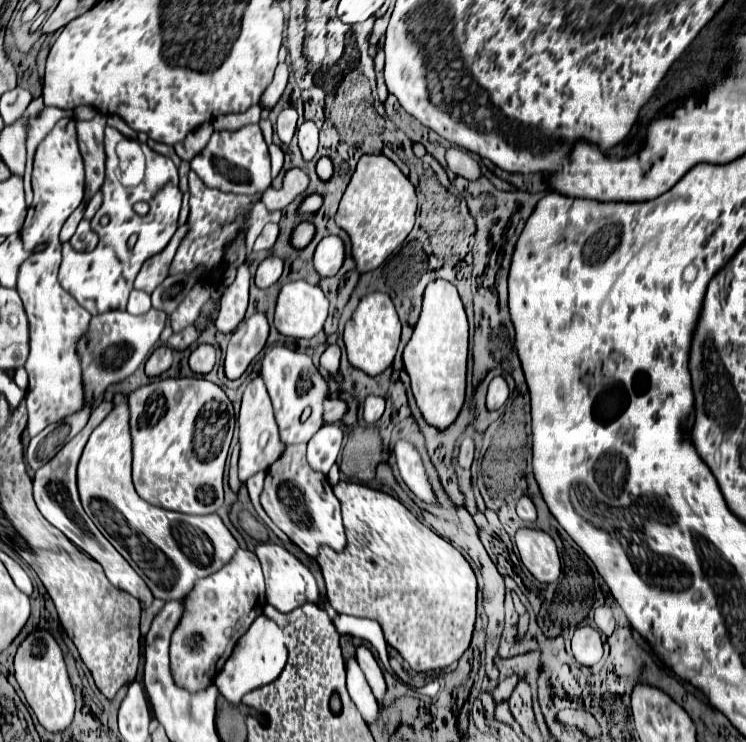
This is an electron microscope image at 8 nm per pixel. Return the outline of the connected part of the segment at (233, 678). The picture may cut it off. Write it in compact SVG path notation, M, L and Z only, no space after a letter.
M258 615L252 621L250 629L236 643L236 647L232 651L232 657L228 657L228 661L224 663L222 671L218 673L216 687L218 687L220 695L228 703L238 705L240 699L242 699L242 695L250 693L252 689L258 689L262 685L272 683L280 675L280 671L284 669L286 659L288 659L288 651L286 651L286 645L284 645L284 633L282 633L282 629L274 621L270 621L268 617Z

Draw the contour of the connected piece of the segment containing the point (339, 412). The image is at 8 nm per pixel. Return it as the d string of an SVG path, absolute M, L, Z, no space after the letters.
M326 399L324 401L324 415L322 415L322 419L324 419L324 423L338 423L340 419L342 419L342 415L344 415L344 403L340 401L340 399Z

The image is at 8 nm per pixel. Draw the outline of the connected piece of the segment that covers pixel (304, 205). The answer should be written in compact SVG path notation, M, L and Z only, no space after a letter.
M308 193L304 199L302 199L302 203L300 203L300 207L298 207L298 213L300 215L312 215L312 213L316 213L318 209L322 207L322 197L318 195L318 193Z

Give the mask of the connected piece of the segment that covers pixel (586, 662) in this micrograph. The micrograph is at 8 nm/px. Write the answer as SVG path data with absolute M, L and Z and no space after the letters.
M578 627L572 637L572 653L584 667L592 667L602 657L602 635L594 627Z

